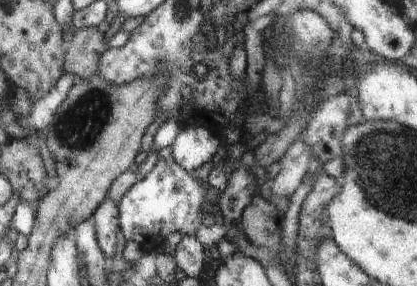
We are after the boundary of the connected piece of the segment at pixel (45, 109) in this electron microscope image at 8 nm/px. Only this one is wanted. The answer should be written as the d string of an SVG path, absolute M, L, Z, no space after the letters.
M67 72L67 77L63 77L63 81L59 81L59 85L55 86L55 93L49 93L47 97L43 97L34 103L29 117L26 118L29 127L36 131L45 131L49 123L53 121L55 111L65 101L68 91L74 85L74 79L75 75Z

